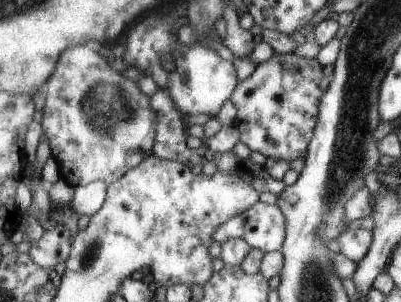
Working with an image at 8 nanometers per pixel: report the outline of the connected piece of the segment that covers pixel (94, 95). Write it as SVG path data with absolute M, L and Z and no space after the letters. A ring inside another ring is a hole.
M73 46L61 54L55 72L45 82L46 103L43 108L42 130L49 139L52 156L58 163L60 178L72 187L96 180L107 184L121 178L128 170L141 164L152 154L157 116L151 110L151 89L145 82L128 80L113 70L109 62L87 46Z

